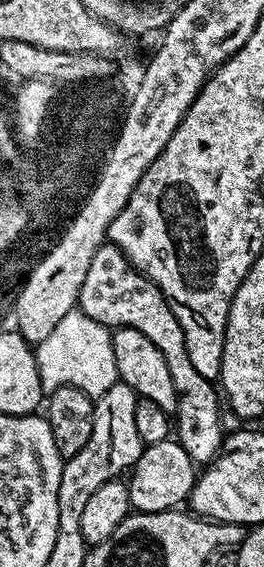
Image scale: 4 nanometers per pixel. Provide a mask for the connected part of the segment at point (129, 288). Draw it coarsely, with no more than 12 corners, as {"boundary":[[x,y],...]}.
{"boundary":[[104,243],[77,309],[161,351],[177,395],[173,429],[196,466],[225,428],[213,382],[189,363],[161,290]]}

